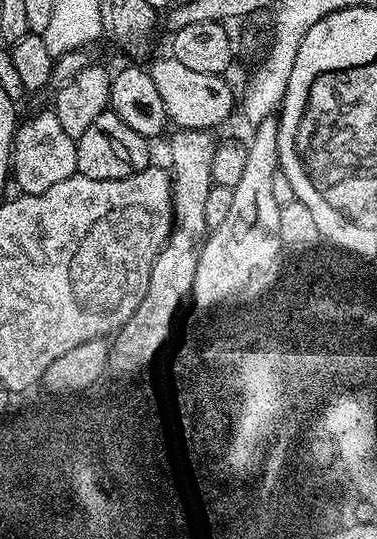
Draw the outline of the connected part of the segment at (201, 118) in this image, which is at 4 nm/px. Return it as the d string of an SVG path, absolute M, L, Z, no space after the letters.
M172 58L157 60L153 65L148 65L147 70L151 74L151 79L155 81L159 94L163 97L167 118L174 129L200 132L214 130L213 128L219 127L229 115L229 119L234 115L233 88L225 81L224 75L199 74L183 66L183 62Z

